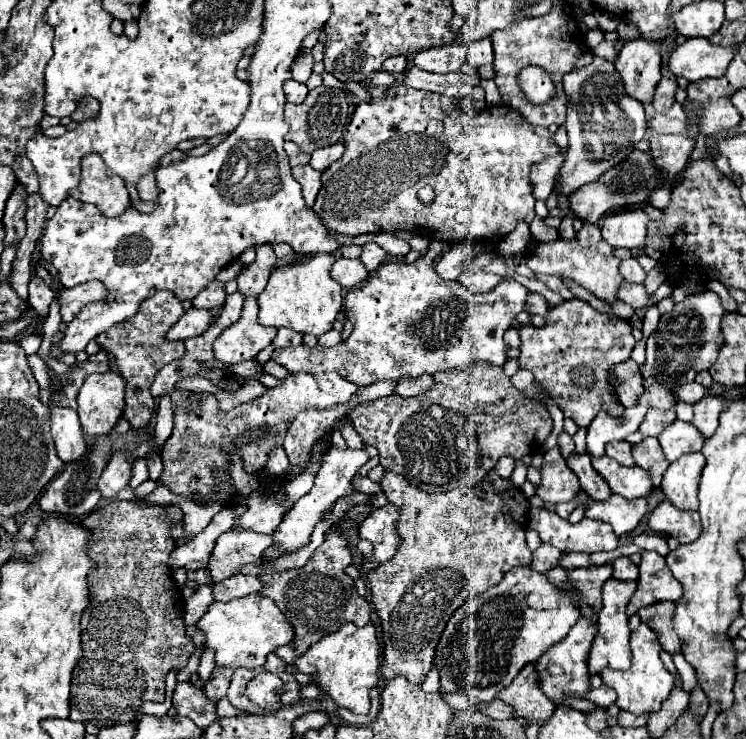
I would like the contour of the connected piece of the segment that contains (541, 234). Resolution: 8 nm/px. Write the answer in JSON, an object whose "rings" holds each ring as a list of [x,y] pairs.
{"rings":[[[535,216],[530,224],[530,232],[534,240],[539,240],[539,242],[553,241],[558,238],[557,229],[546,226],[544,219],[539,216]]]}

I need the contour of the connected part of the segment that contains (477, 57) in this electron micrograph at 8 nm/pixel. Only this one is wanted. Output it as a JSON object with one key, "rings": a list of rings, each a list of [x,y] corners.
{"rings":[[[480,39],[476,43],[470,45],[470,53],[468,53],[468,61],[474,65],[486,65],[494,61],[494,53],[492,53],[492,43],[490,39]]]}

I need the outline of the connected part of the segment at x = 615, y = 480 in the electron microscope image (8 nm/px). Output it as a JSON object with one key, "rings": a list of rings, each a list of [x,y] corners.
{"rings":[[[604,455],[598,459],[592,459],[592,467],[606,479],[612,493],[618,493],[626,499],[646,497],[654,489],[650,475],[644,469],[640,469],[638,465],[622,467],[620,463],[616,463],[614,459]]]}

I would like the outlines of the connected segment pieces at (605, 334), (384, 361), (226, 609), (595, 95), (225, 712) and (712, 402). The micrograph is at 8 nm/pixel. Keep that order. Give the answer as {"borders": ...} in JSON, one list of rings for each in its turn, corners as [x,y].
{"borders":[[[[572,299],[552,307],[546,315],[546,325],[540,329],[522,323],[520,339],[520,367],[534,373],[534,379],[552,395],[562,413],[576,421],[576,425],[588,427],[598,411],[606,411],[612,417],[624,415],[624,407],[616,391],[608,387],[606,377],[612,365],[626,361],[634,349],[636,341],[628,321],[598,313],[588,303]]],[[[426,253],[418,257],[412,265],[386,263],[378,271],[374,271],[368,281],[364,281],[364,285],[346,293],[344,309],[348,311],[348,317],[354,323],[354,331],[346,341],[338,343],[336,347],[316,345],[310,349],[308,345],[298,345],[288,349],[276,349],[272,353],[272,359],[284,365],[290,373],[316,375],[336,371],[356,385],[372,385],[382,379],[398,379],[404,375],[420,377],[424,373],[434,375],[438,371],[466,369],[478,361],[490,365],[504,365],[508,361],[508,345],[504,343],[504,333],[508,331],[516,315],[526,309],[526,297],[528,289],[514,281],[502,281],[496,289],[474,297],[458,281],[440,279],[434,269],[432,257]]],[[[252,593],[228,603],[212,603],[208,613],[196,623],[196,629],[204,633],[204,647],[212,649],[216,655],[218,669],[256,669],[266,663],[266,655],[278,645],[288,645],[294,637],[292,625],[284,619],[280,609],[272,599]]],[[[594,57],[594,61],[582,69],[574,69],[564,75],[564,93],[568,97],[566,131],[570,145],[564,155],[562,193],[570,195],[578,187],[596,181],[612,165],[620,163],[646,135],[646,115],[640,101],[624,93],[624,83],[612,61]]],[[[227,697],[222,698],[217,703],[217,715],[219,718],[223,717],[236,717],[236,715],[248,715],[248,712],[242,711],[236,707],[234,707],[227,699]]],[[[710,397],[702,399],[700,403],[694,405],[694,419],[692,425],[698,427],[698,431],[704,437],[712,437],[714,431],[718,429],[718,417],[720,413],[728,409],[728,401],[724,397]]]]}

